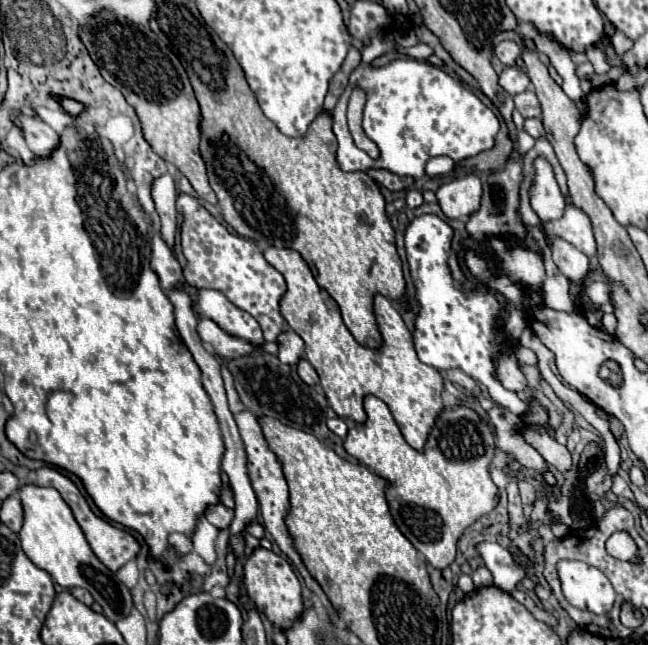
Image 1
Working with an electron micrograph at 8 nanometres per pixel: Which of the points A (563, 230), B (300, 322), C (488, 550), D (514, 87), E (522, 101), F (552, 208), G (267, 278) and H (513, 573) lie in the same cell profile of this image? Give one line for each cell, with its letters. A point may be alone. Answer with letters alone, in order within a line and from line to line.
A
B
C H
D
E
F
G

